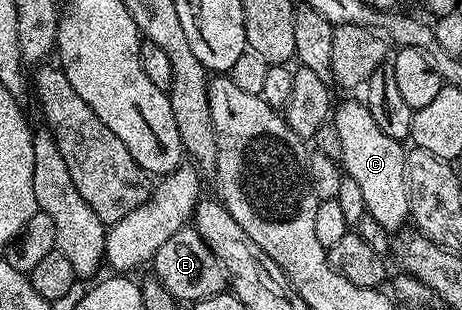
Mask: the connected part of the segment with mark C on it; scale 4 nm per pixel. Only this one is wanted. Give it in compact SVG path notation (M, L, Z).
M361 100L337 102L332 113L334 133L338 136L338 149L342 152L340 165L345 176L356 179L364 194L364 207L369 217L380 227L397 231L410 217L410 200L406 186L406 154L403 142L384 135L372 119L372 111Z

